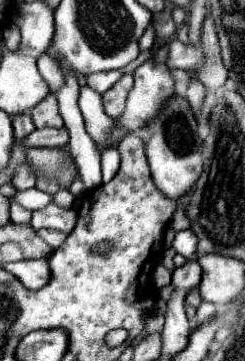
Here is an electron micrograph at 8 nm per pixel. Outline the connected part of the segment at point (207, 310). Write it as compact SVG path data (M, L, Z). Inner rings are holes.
M201 303L201 307L197 309L197 315L195 315L195 327L201 327L203 323L207 323L207 321L211 321L215 315L217 315L217 307L215 305L211 305L211 303Z

